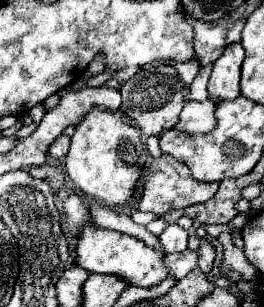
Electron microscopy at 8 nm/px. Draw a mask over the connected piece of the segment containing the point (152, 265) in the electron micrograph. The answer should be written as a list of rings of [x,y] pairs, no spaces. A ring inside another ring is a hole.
[[[86,224],[80,230],[80,238],[78,238],[78,246],[76,246],[76,264],[80,264],[82,268],[86,268],[88,272],[100,272],[100,274],[114,274],[120,276],[124,280],[128,280],[132,286],[154,286],[160,284],[168,272],[164,266],[164,256],[160,252],[156,252],[154,248],[148,248],[142,240],[128,236],[128,234],[120,234],[114,230],[106,230],[106,228],[98,228],[94,224]]]

